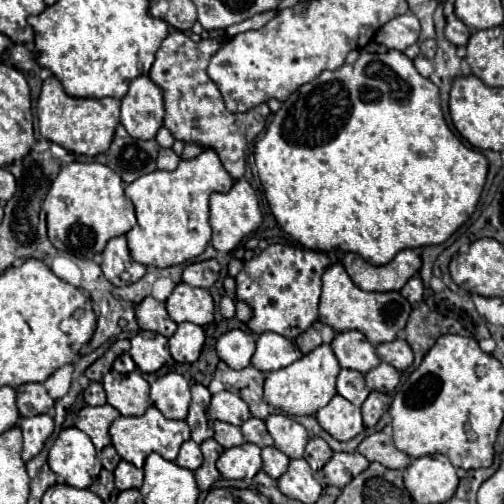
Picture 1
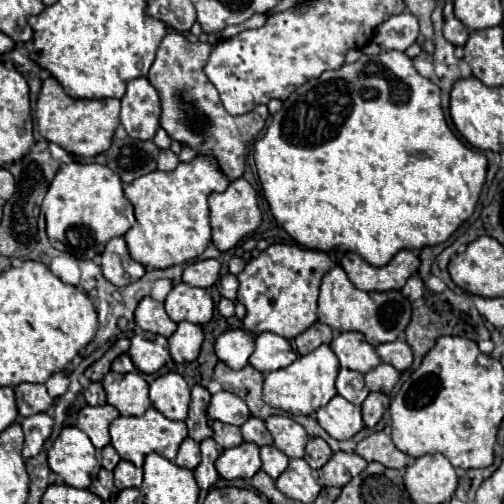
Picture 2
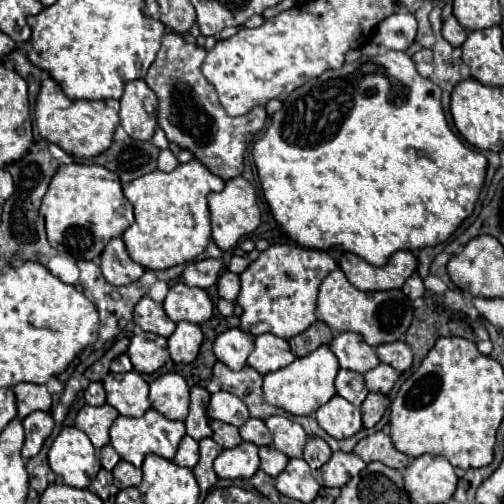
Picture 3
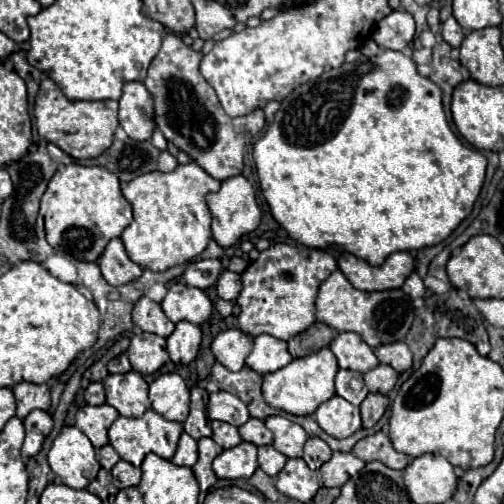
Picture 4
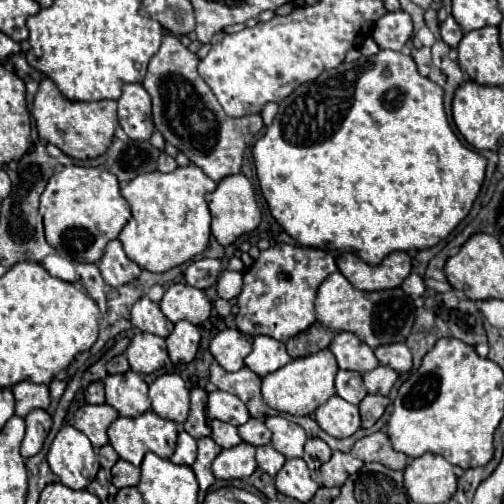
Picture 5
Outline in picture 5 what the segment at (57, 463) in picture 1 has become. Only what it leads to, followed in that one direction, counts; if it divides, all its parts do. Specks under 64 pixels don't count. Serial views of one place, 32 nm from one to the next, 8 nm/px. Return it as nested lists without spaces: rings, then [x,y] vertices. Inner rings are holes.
[[[62,426],[48,450],[48,464],[62,484],[74,490],[84,490],[100,466],[94,466],[96,454],[86,434],[74,426]]]

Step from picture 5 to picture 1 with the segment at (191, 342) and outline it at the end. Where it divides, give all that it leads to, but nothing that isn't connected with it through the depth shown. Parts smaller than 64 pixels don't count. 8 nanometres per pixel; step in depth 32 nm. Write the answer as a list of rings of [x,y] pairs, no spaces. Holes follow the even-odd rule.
[[[180,322],[168,344],[176,362],[196,362],[204,346],[204,330],[198,324]]]

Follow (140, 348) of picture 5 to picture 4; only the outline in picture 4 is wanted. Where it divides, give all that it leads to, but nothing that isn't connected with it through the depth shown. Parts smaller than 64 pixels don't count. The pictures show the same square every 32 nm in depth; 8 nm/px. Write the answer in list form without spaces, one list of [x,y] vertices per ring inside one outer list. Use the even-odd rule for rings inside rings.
[[[138,330],[130,340],[126,356],[130,358],[132,370],[140,374],[152,374],[158,368],[162,368],[164,362],[168,360],[166,338]]]

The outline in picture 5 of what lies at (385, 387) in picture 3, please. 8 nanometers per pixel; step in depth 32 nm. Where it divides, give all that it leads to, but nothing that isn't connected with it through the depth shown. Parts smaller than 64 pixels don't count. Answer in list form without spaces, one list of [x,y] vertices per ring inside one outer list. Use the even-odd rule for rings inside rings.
[[[378,366],[364,374],[364,386],[370,394],[386,396],[392,390],[392,386],[396,384],[396,380],[398,380],[398,372],[388,366]]]

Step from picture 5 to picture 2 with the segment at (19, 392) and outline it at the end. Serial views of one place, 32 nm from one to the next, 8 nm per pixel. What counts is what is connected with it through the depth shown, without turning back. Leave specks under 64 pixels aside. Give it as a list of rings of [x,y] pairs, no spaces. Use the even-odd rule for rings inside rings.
[[[20,384],[16,386],[16,404],[22,418],[36,412],[50,412],[54,400],[48,396],[44,384]]]

